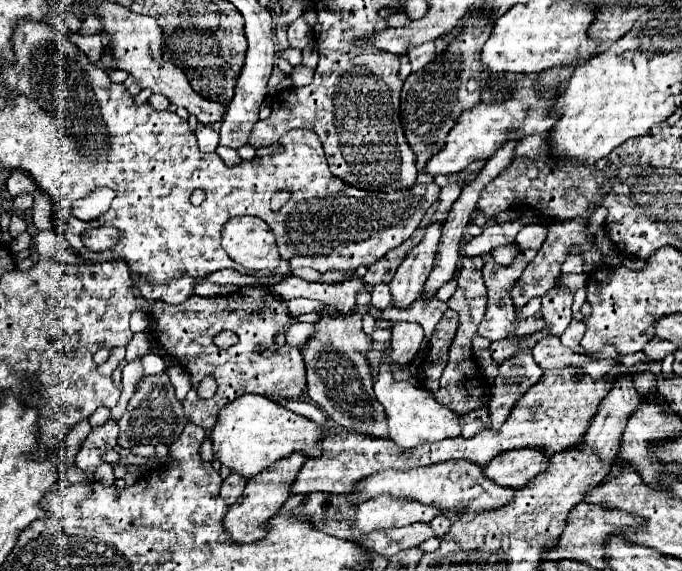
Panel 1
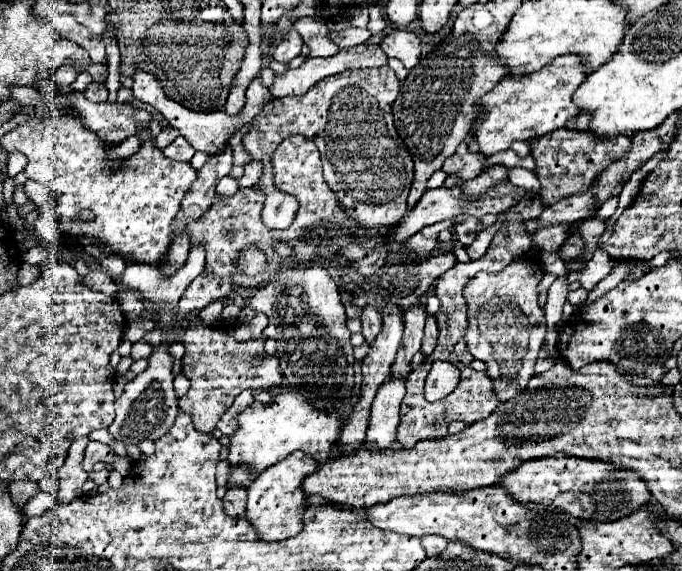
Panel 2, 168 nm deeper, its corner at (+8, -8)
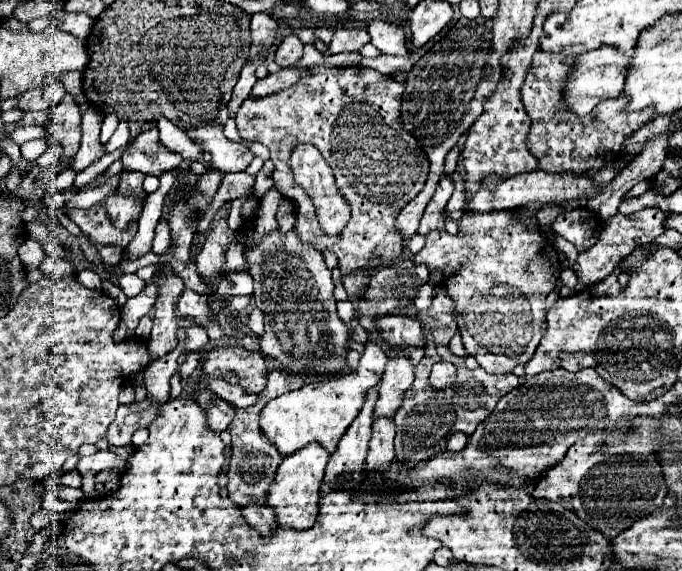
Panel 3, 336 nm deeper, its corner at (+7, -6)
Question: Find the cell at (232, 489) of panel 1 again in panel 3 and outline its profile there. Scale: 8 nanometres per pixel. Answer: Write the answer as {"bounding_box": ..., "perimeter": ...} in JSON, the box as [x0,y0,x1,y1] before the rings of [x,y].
{"bounding_box":[242,504,278,536],"perimeter":[[[250,504],[250,506],[242,508],[242,514],[246,516],[246,522],[250,522],[264,536],[270,536],[270,532],[274,532],[278,528],[276,514],[274,514],[274,510],[270,506]]]}

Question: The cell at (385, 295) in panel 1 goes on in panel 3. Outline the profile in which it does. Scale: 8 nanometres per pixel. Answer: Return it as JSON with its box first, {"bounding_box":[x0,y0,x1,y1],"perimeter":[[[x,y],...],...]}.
{"bounding_box":[260,342,384,456],"perimeter":[[[368,342],[358,366],[350,374],[322,380],[316,384],[306,384],[300,390],[286,392],[270,400],[260,414],[260,428],[264,436],[270,438],[270,442],[276,444],[278,452],[284,456],[290,456],[292,452],[304,448],[310,442],[320,442],[328,452],[334,452],[344,432],[362,410],[368,390],[380,382],[384,366],[384,350],[376,342]]]}

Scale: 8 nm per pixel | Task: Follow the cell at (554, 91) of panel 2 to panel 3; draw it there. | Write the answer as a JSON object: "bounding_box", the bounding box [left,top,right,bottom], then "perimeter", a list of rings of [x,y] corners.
{"bounding_box":[564,46,632,116],"perimeter":[[[602,46],[594,52],[584,52],[578,56],[578,66],[574,68],[572,76],[568,78],[564,86],[564,96],[566,96],[566,108],[572,110],[578,116],[586,116],[594,110],[596,104],[608,98],[618,98],[624,92],[624,80],[626,72],[632,66],[632,58],[618,52],[616,48]]]}

